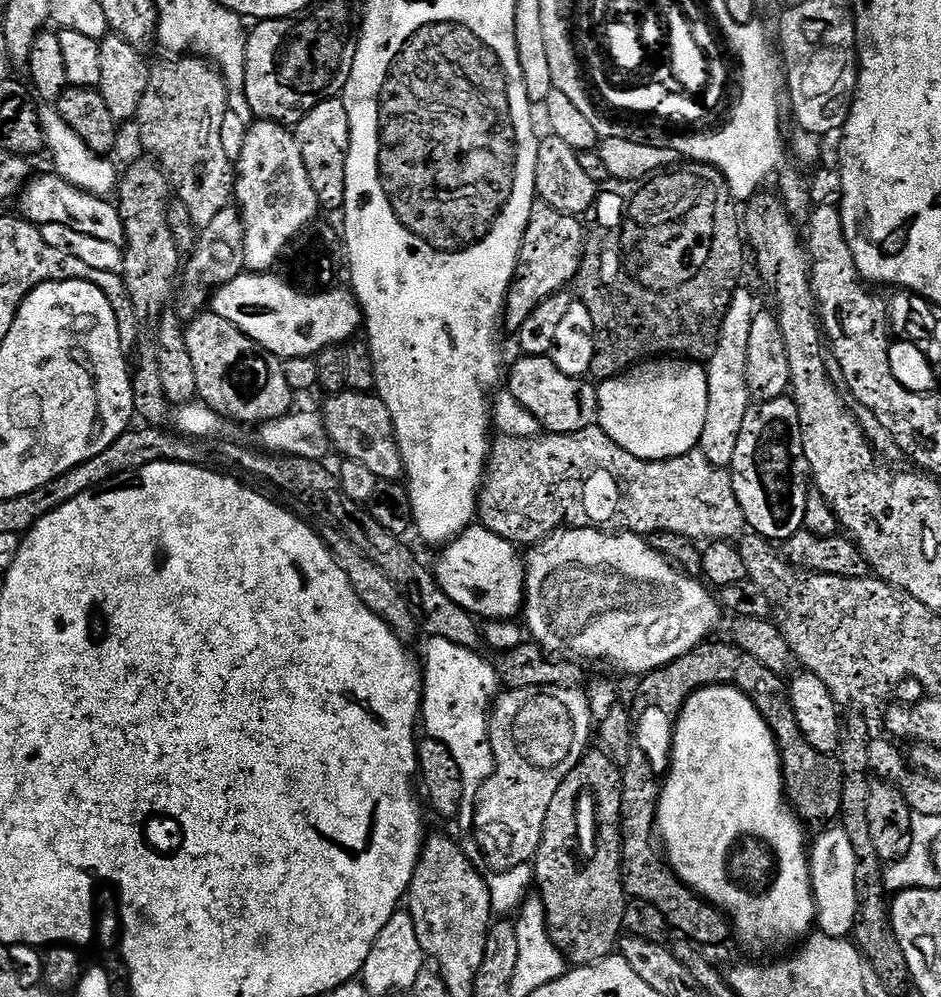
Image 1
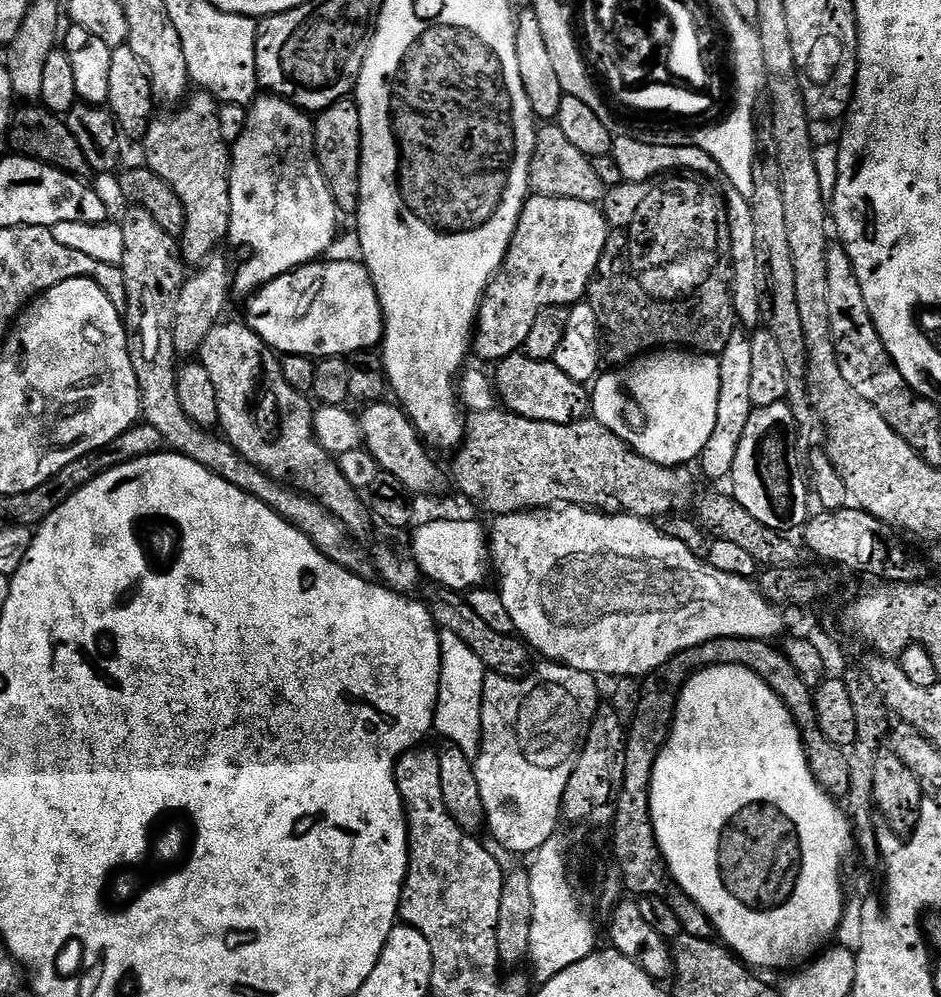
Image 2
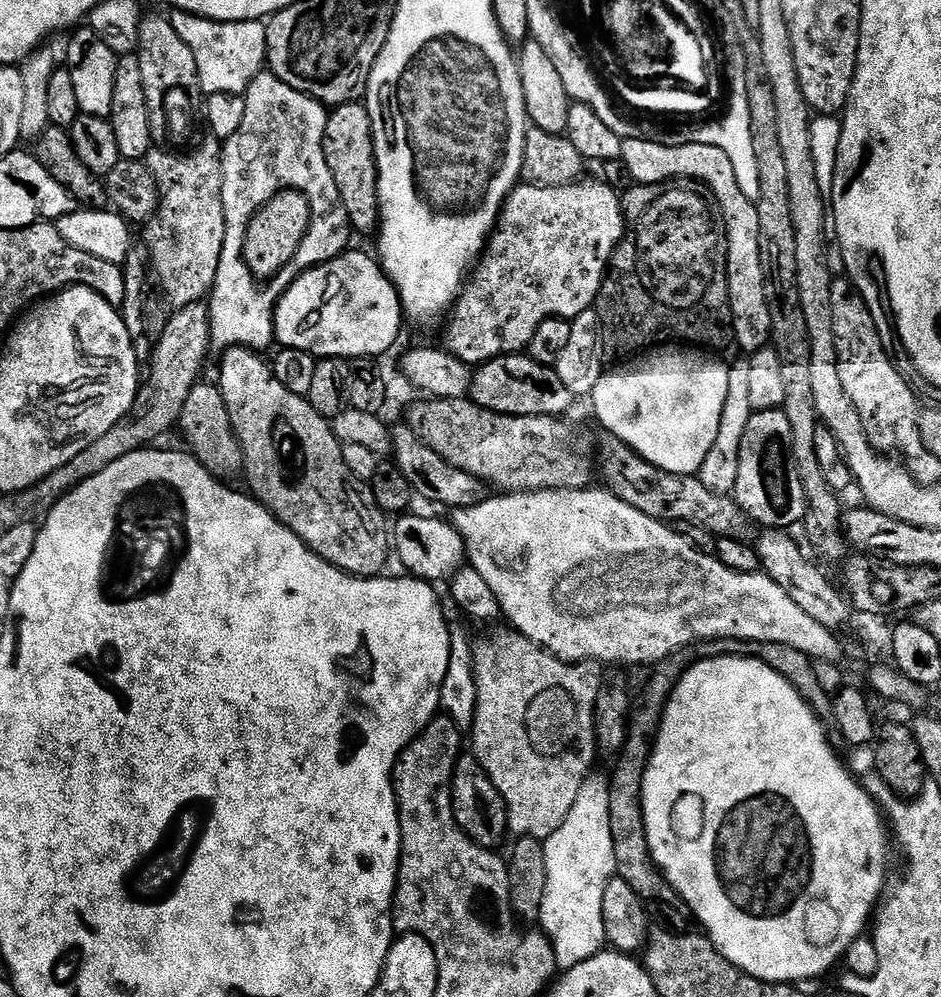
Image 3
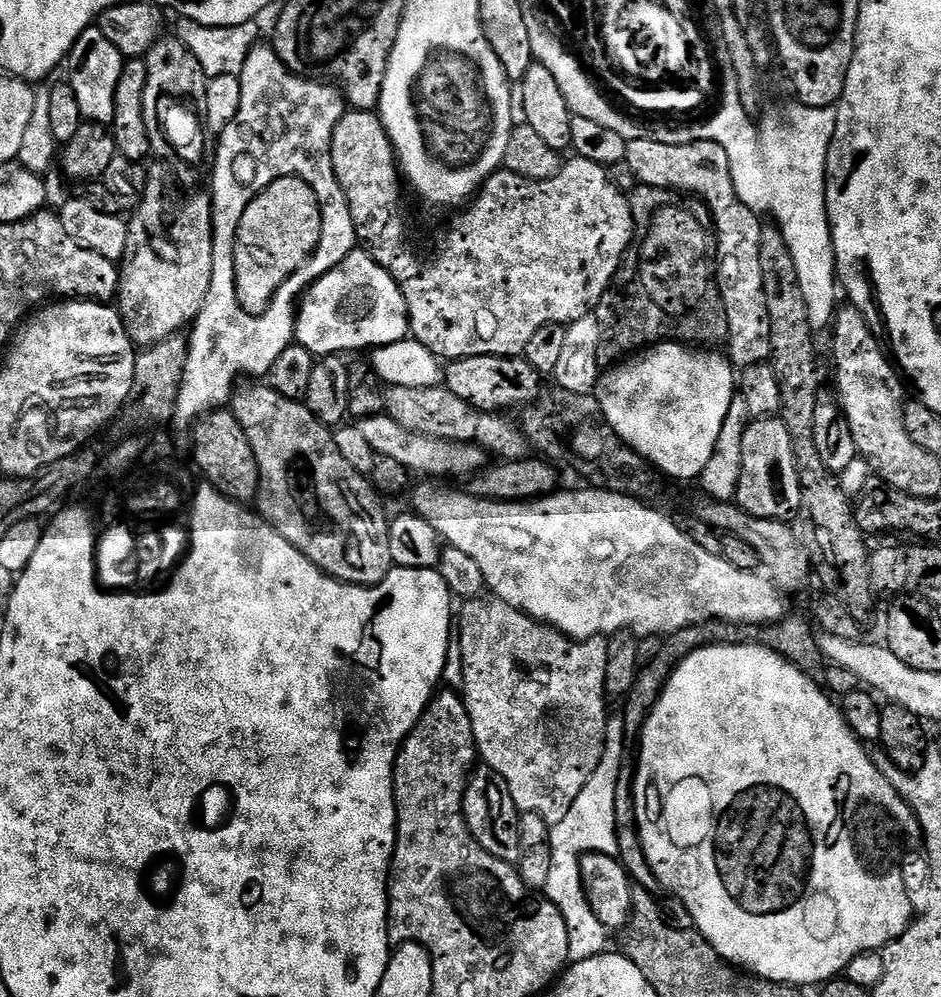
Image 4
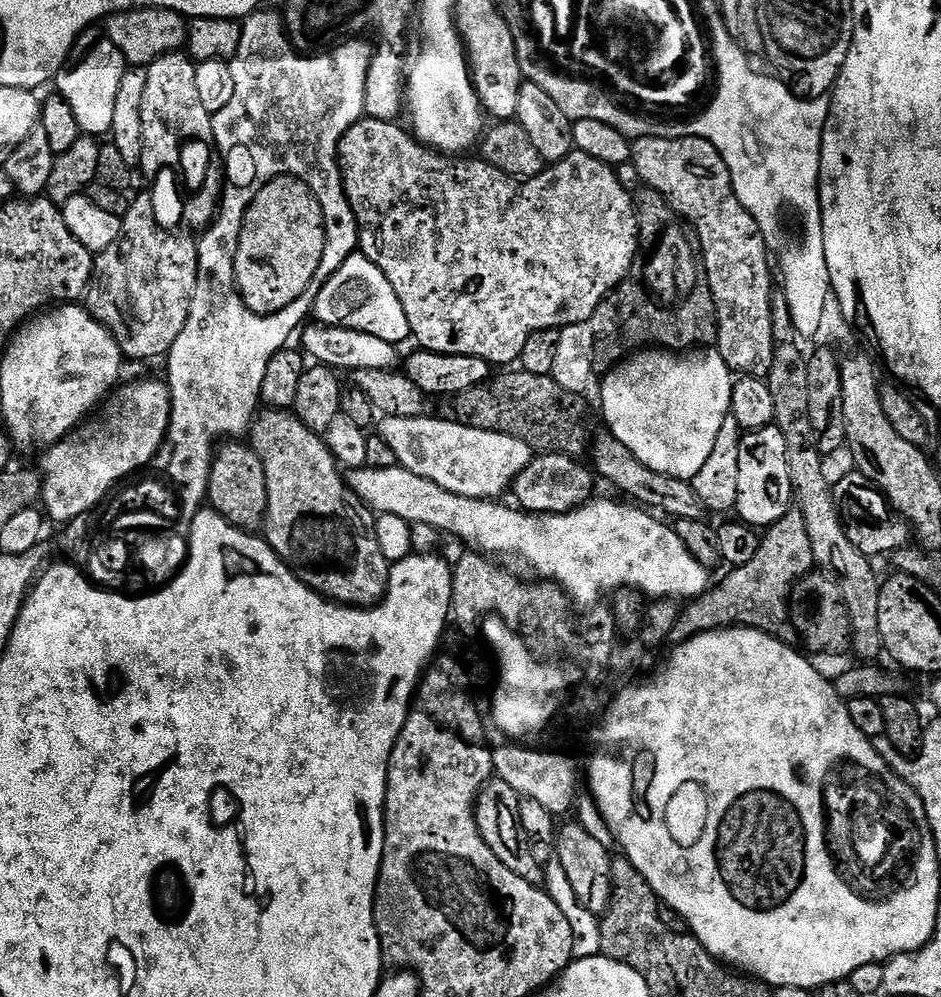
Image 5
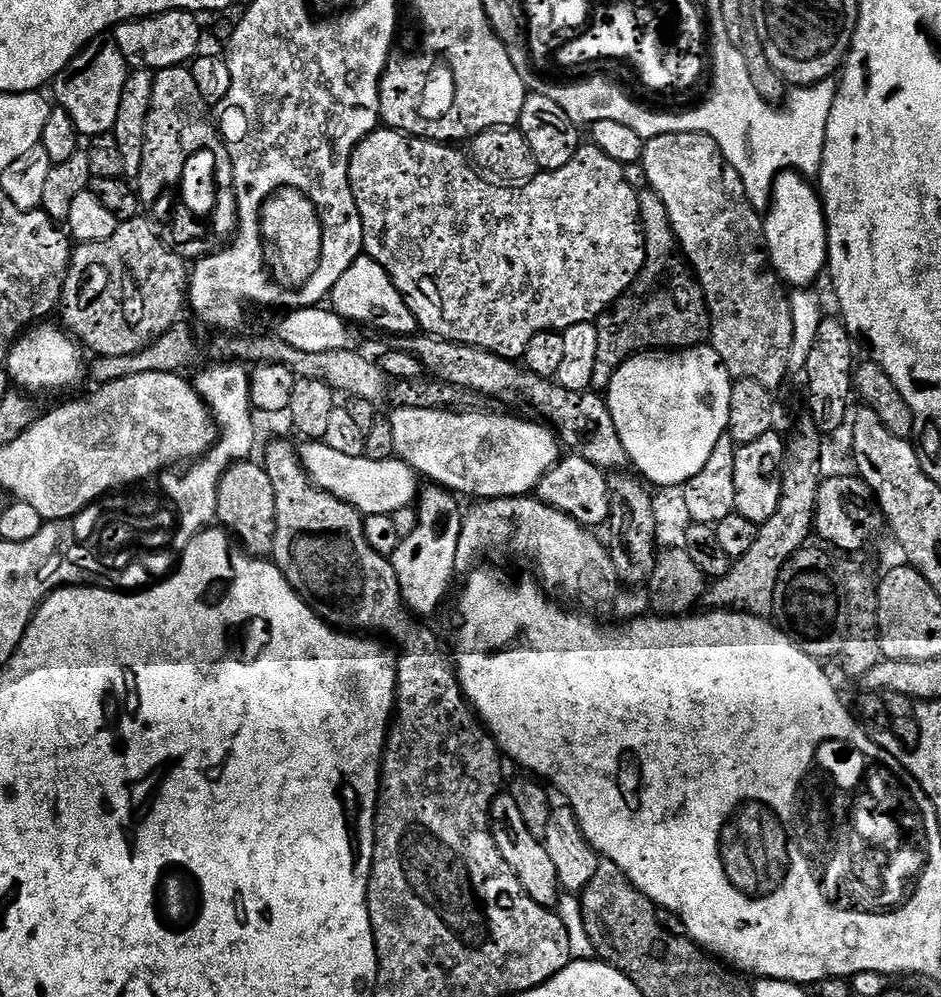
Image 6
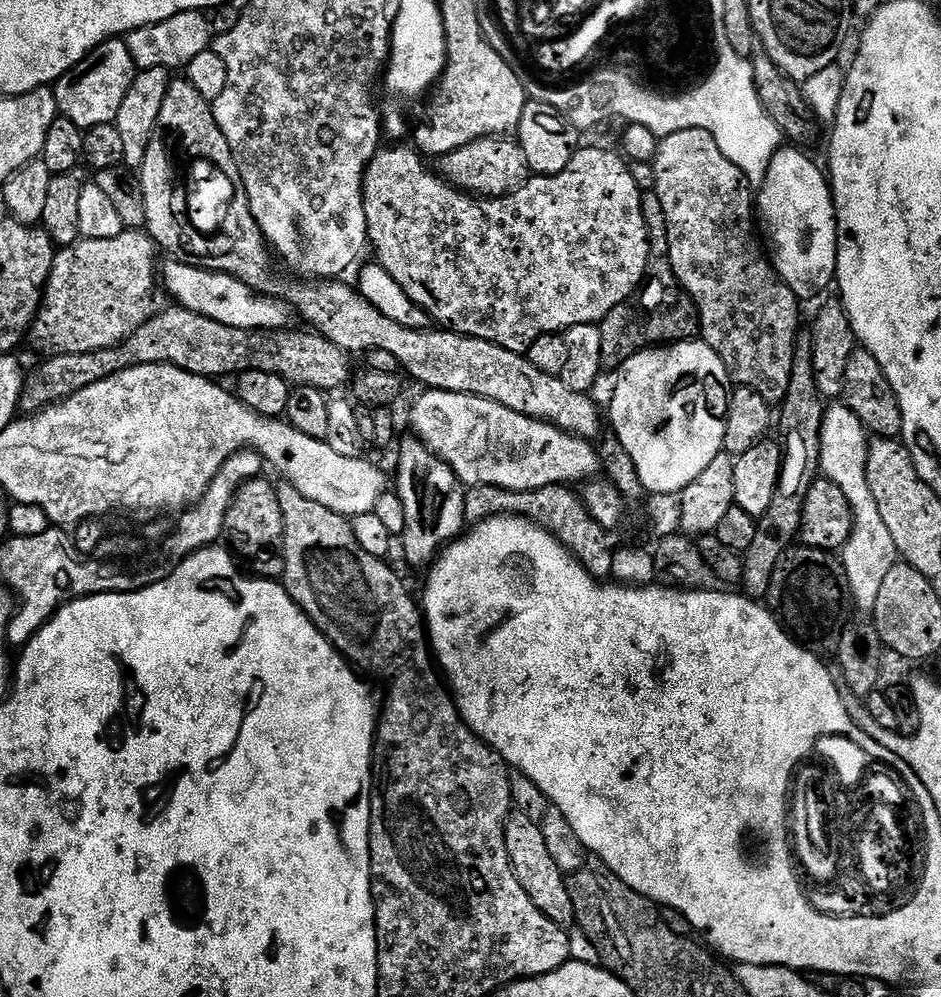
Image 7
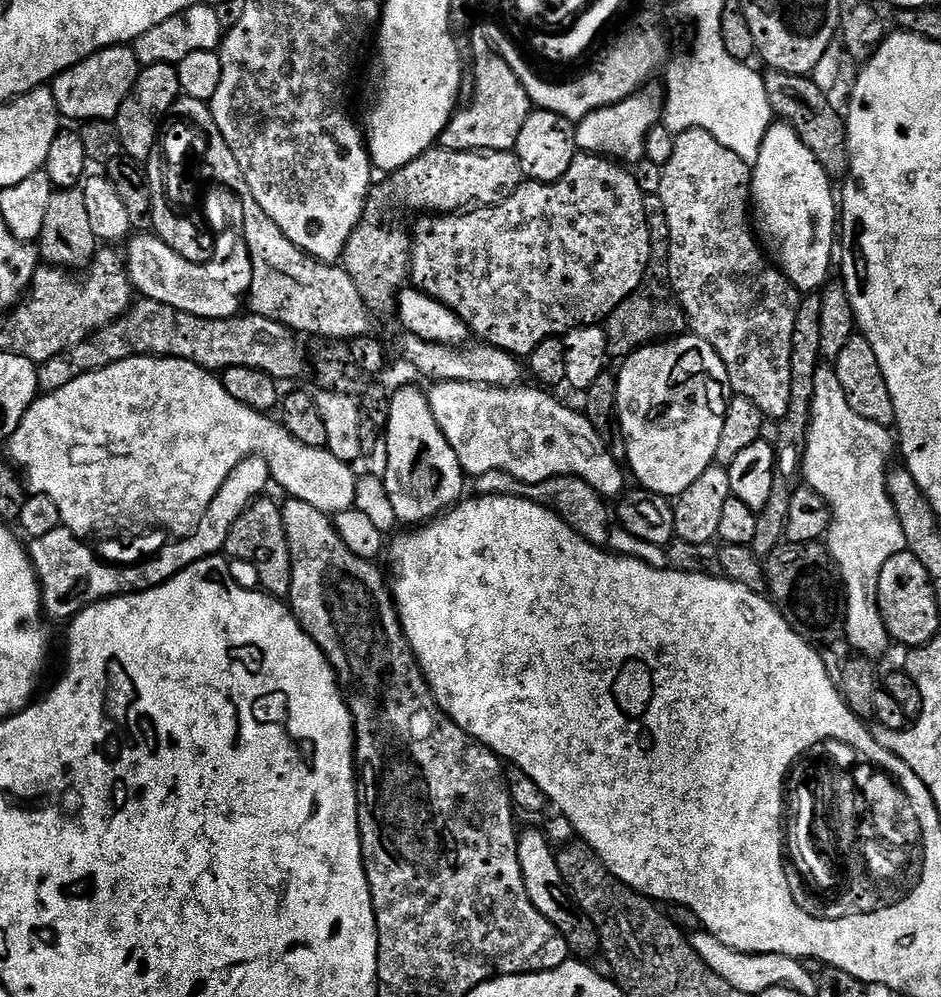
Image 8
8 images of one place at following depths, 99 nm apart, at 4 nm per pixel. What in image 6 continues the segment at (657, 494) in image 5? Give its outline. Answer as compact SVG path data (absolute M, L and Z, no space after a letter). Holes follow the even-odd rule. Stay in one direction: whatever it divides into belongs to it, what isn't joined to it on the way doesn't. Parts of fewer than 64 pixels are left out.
M401 336L398 348L416 356L429 377L462 386L469 394L481 392L496 400L521 400L529 404L538 415L545 416L540 418L555 429L561 445L571 455L586 458L586 462L605 470L624 470L629 467L626 446L622 446L622 438L618 438L614 418L610 418L608 401L603 395L595 396L592 390L575 392L564 389L555 379L534 374L515 360L507 360L481 348L456 344L452 340L442 340L438 336Z

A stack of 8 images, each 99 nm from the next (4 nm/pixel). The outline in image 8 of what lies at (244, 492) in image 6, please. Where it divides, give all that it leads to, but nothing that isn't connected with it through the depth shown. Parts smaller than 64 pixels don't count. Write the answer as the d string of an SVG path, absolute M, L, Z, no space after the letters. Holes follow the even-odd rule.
M261 497L248 508L246 514L234 524L230 537L224 543L223 553L231 560L250 562L254 566L259 587L276 599L287 599L293 581L293 564L290 562L283 511L277 504Z

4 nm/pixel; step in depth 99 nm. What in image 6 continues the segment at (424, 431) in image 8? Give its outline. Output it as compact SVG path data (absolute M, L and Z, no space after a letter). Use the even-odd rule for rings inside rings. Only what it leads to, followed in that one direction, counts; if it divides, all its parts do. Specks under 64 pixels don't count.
M439 486L424 487L419 489L418 507L415 509L417 529L410 537L400 541L398 550L394 550L390 558L404 601L420 618L434 615L439 610L440 603L448 596L452 575L458 571L456 555L460 531L464 525L462 507L459 504L461 501L453 493Z

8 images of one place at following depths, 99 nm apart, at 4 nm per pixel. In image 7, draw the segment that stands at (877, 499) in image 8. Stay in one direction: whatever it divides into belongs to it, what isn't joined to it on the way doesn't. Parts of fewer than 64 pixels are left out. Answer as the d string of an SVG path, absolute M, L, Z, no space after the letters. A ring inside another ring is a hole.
M832 402L825 407L820 430L818 468L824 471L821 472L823 479L834 482L834 486L846 494L846 502L850 502L852 533L842 549L842 563L848 579L851 603L855 607L857 604L866 614L874 612L882 581L898 562L894 538L890 538L890 529L886 527L886 522L882 522L882 514L878 514L878 502L874 502L874 494L870 494L870 486L866 482L869 443L870 436L864 424L848 409L847 404Z

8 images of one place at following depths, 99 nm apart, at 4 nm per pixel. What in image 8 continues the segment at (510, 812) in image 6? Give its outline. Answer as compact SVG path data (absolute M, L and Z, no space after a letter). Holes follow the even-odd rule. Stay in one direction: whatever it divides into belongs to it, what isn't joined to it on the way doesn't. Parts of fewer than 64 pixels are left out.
M539 827L528 828L525 832L523 829L516 837L516 853L518 854L518 866L522 866L522 882L526 886L526 894L534 910L538 910L538 914L542 914L542 918L546 918L546 922L553 924L558 934L566 938L569 953L573 957L588 958L592 951L595 953L600 946L598 930L565 888L556 861L557 849L552 841Z

